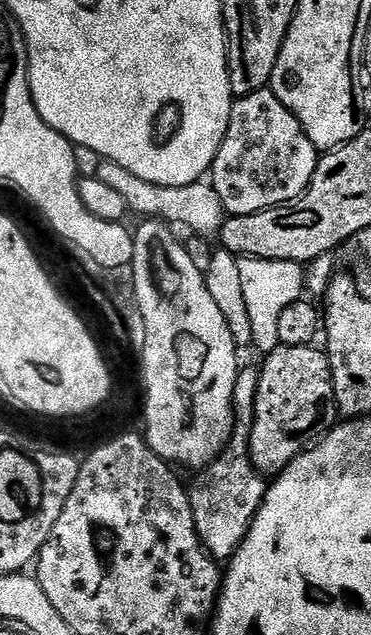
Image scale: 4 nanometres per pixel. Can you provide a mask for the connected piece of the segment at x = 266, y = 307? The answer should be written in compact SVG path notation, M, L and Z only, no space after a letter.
M241 257L238 260L238 271L242 271L242 295L246 299L246 311L250 311L250 327L252 328L251 348L257 349L260 355L273 353L280 348L278 339L278 318L282 311L290 307L290 303L301 300L306 293L306 269L298 261L271 261L257 257Z

